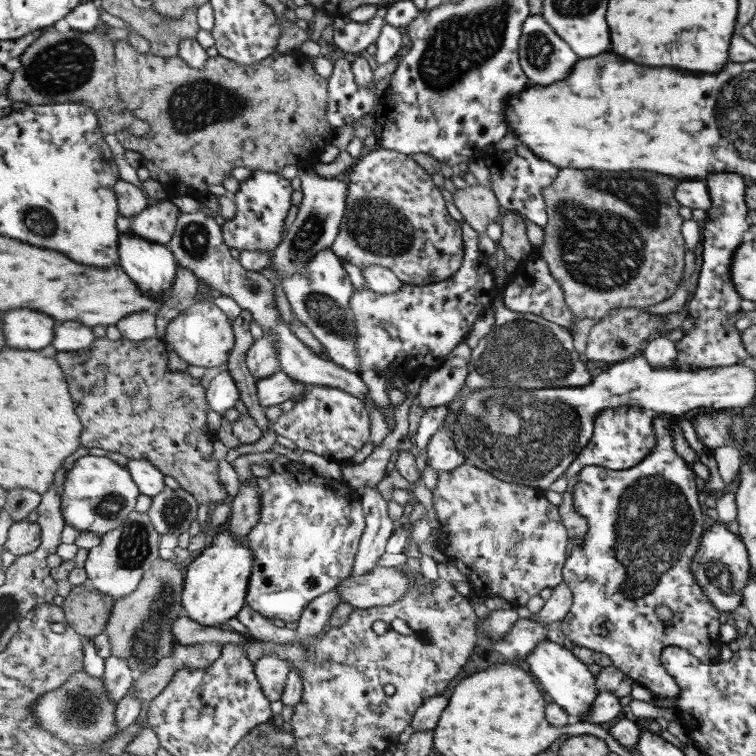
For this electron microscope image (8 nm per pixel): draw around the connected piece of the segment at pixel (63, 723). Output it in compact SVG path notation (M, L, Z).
M86 670L73 674L59 690L45 693L32 712L45 730L59 734L77 754L99 748L121 729L116 719L116 704L107 697L105 682L101 678L91 678Z

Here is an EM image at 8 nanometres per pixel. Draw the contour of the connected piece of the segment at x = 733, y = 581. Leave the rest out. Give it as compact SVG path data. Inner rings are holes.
M714 522L704 530L692 558L689 570L715 610L731 613L741 606L741 589L749 576L749 563L747 551L738 535L731 533L725 524Z

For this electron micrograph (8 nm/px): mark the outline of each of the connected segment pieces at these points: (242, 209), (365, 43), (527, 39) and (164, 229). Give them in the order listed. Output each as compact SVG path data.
M265 170L253 171L245 181L239 182L240 187L234 197L236 215L223 222L225 242L238 251L240 250L277 250L280 242L285 238L289 224L285 222L289 210L293 208L293 186L291 180L287 180L279 173L265 172Z
M378 7L375 16L365 22L351 20L348 14L334 17L333 39L336 46L347 56L350 54L365 55L365 50L378 41L386 25L388 12L388 8Z
M534 14L524 24L524 33L520 40L520 61L522 69L531 82L548 85L570 75L573 66L579 62L579 57L571 45L555 32L542 14Z
M167 197L155 205L148 206L131 221L131 230L136 235L149 239L154 243L168 245L173 238L181 213L177 204Z

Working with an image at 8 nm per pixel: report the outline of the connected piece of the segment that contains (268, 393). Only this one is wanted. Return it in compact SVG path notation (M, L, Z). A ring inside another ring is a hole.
M277 371L256 381L259 402L264 409L277 406L295 396L300 401L306 393L306 383L293 380L285 371Z

